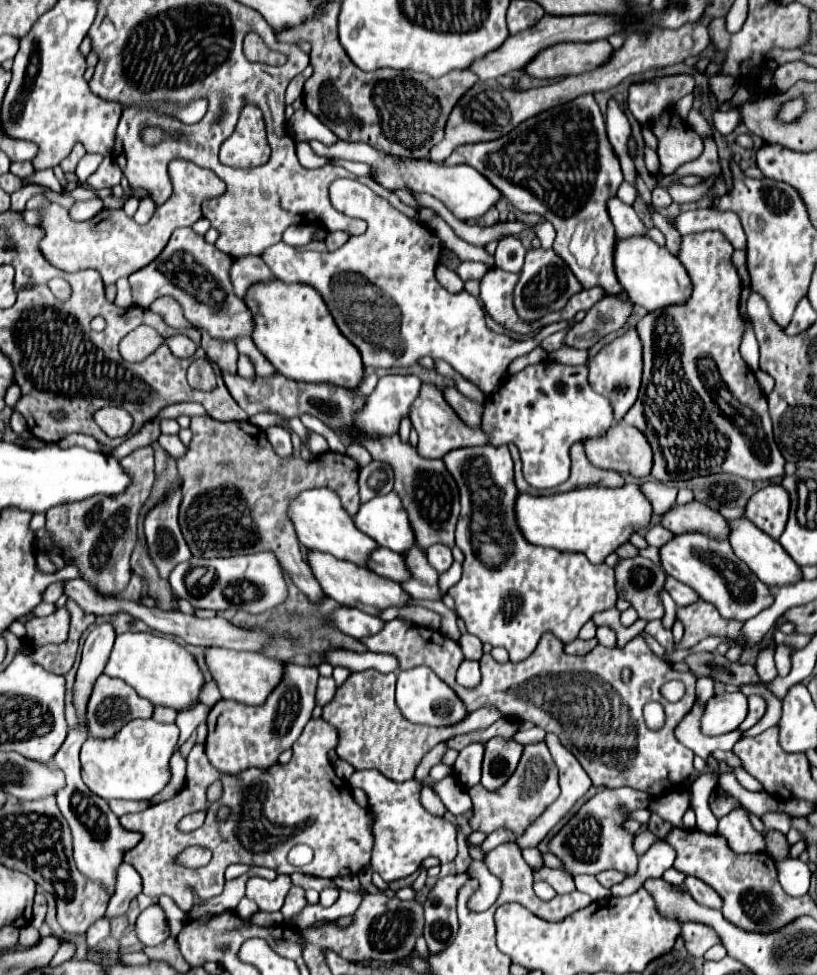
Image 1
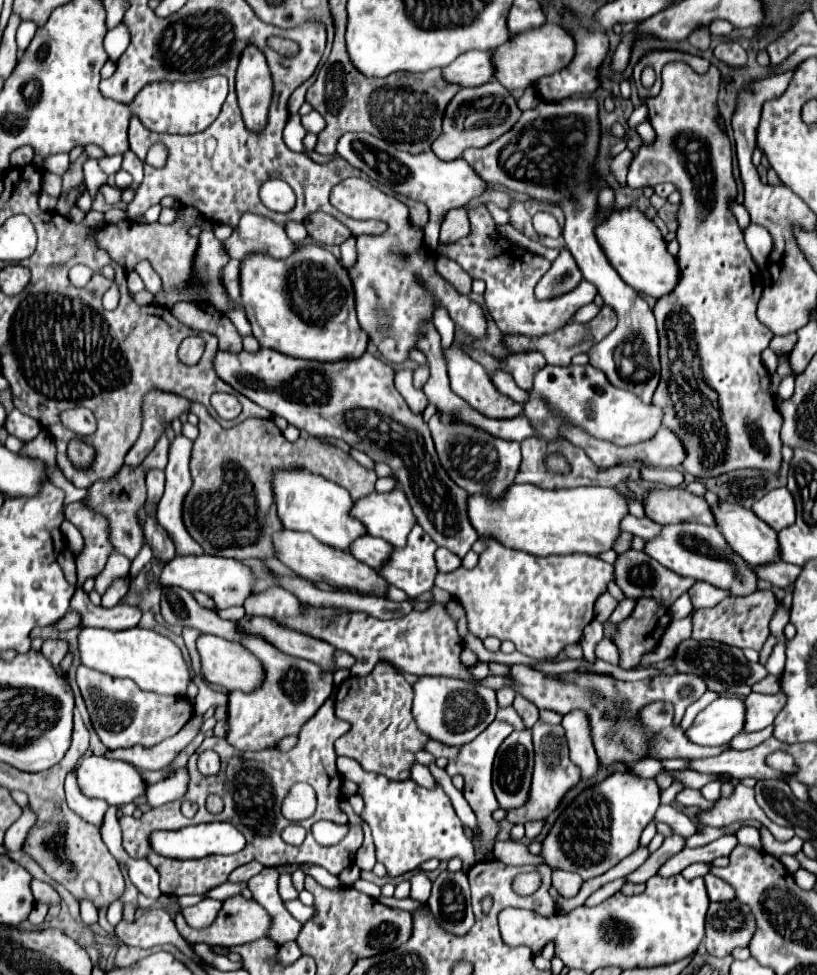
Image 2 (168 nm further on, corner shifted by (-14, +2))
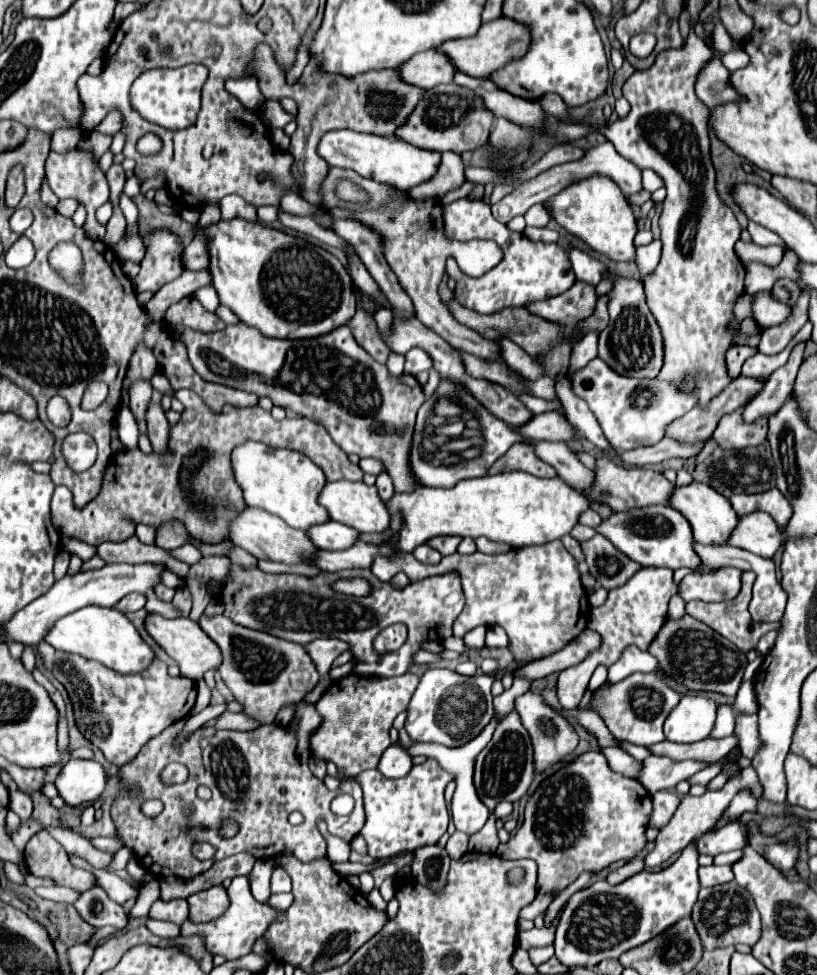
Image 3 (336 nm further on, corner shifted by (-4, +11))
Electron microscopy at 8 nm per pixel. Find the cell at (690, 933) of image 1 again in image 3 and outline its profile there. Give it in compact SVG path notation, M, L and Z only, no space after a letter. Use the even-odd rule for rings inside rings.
M726 882L712 888L700 888L700 896L692 912L692 922L700 934L704 948L732 946L740 942L752 946L760 936L760 916L752 902L752 896L736 882Z

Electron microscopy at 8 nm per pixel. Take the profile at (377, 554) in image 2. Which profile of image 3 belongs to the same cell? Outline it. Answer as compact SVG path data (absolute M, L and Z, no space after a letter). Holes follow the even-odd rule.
M334 520L314 526L306 534L310 536L310 540L314 540L314 544L318 544L320 550L346 550L346 548L354 546L354 542L360 536L358 530L354 530L346 524L334 522Z

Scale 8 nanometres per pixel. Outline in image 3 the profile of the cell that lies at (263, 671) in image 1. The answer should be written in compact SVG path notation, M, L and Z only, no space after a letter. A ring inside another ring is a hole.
M148 614L146 618L146 630L150 636L166 650L170 658L174 658L180 666L180 674L198 682L208 670L218 670L222 664L222 654L218 644L190 618L164 618L160 614Z

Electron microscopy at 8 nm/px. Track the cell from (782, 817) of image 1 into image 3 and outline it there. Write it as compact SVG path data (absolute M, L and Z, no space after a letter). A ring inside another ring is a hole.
M750 766L750 768L744 768L744 770L740 772L740 776L728 780L728 782L724 784L724 788L718 790L718 792L706 792L706 794L702 794L702 796L690 796L690 794L684 796L682 802L680 802L680 806L678 806L678 810L674 812L672 820L668 822L668 826L662 828L662 830L658 832L658 838L656 838L654 850L644 858L646 868L654 868L654 866L664 864L672 854L684 850L684 848L686 848L696 836L700 836L702 832L714 828L716 822L718 822L718 820L722 818L722 814L726 812L726 808L730 806L732 798L734 798L738 792L742 792L744 788L750 790L750 792L754 794L754 798L760 798L760 796L762 796L762 786L760 786L758 776L756 776L756 772L754 772L752 766Z

